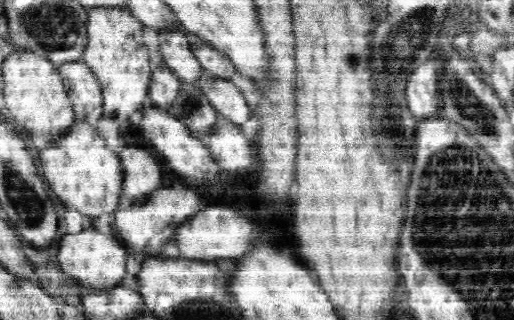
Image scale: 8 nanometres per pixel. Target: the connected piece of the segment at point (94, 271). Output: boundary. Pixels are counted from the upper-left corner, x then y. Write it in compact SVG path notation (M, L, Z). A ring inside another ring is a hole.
M94 227L76 234L65 234L59 244L59 263L63 273L79 283L80 293L113 289L125 275L128 251L115 237L101 234ZM83 289L83 291L81 291Z

